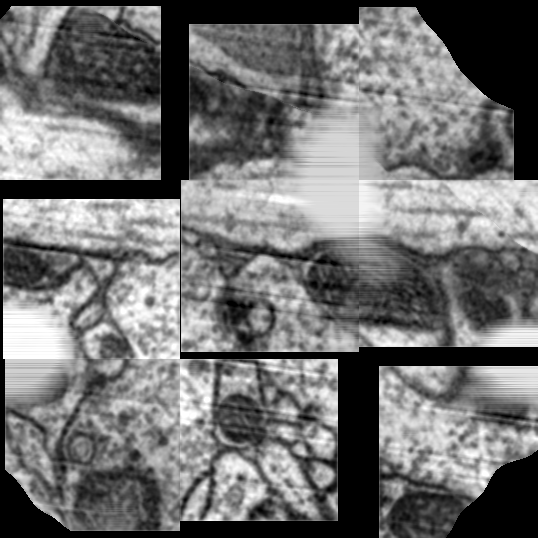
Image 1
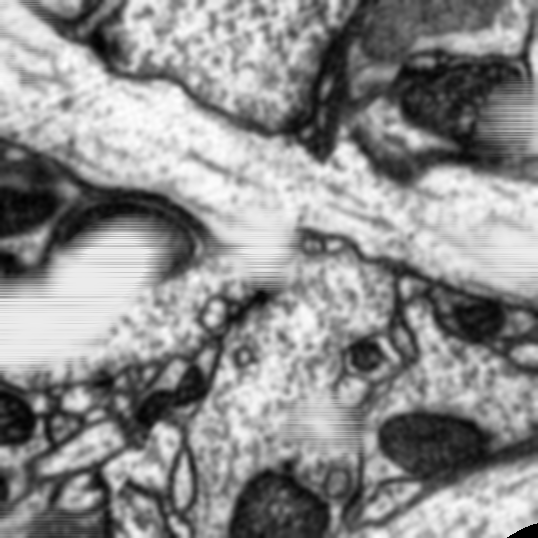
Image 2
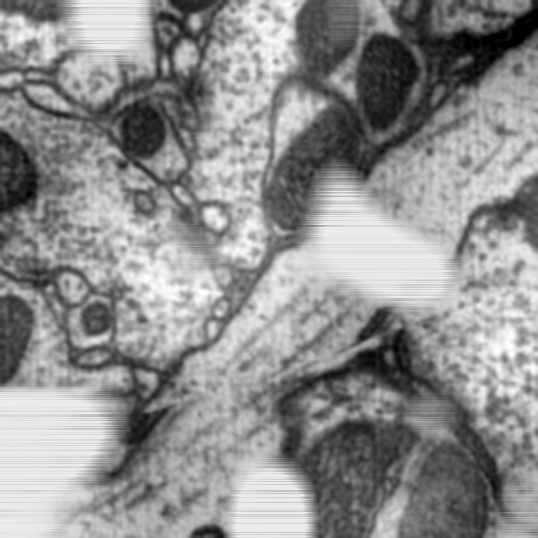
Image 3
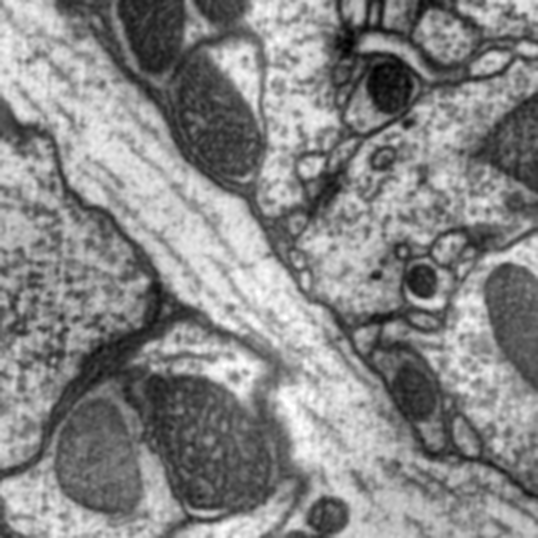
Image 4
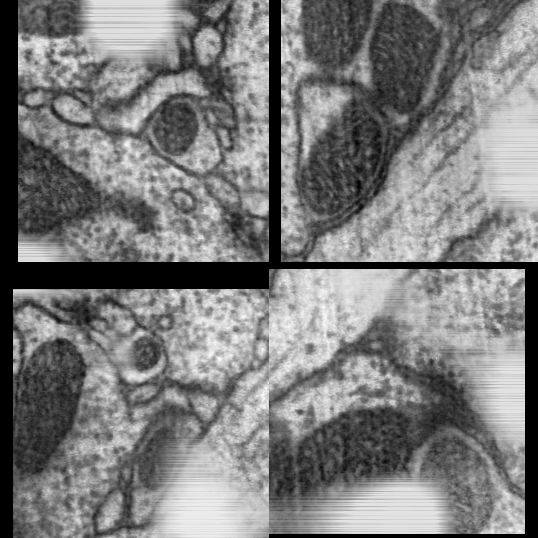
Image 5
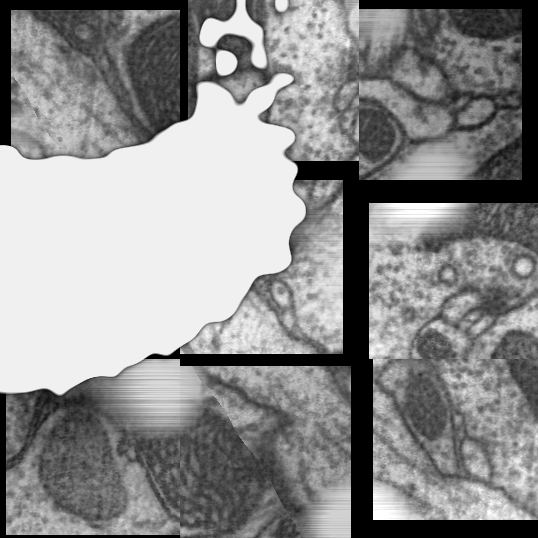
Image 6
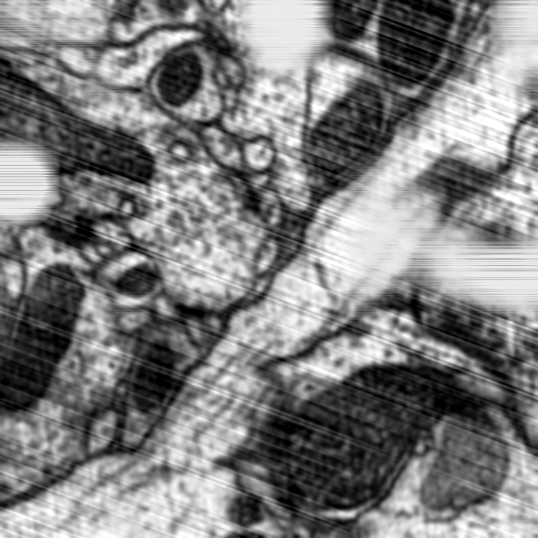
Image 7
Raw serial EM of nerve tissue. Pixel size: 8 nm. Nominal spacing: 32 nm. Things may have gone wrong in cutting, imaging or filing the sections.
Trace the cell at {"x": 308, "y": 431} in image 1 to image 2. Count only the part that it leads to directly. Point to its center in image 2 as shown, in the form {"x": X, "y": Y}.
{"x": 77, "y": 399}

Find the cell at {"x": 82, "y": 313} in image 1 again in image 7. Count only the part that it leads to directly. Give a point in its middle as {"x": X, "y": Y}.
{"x": 130, "y": 322}

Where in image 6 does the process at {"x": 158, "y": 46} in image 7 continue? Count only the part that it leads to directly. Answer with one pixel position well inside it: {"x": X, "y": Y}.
{"x": 420, "y": 121}

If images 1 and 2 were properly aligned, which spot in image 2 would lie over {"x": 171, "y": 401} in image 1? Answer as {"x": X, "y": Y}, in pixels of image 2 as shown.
{"x": 279, "y": 400}

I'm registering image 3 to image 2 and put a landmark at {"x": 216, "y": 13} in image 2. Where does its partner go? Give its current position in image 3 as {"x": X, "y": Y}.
{"x": 534, "y": 317}

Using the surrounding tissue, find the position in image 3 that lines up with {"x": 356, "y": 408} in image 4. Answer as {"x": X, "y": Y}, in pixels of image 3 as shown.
{"x": 191, "y": 436}

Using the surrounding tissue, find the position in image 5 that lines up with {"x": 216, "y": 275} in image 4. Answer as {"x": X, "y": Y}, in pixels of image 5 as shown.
{"x": 325, "y": 314}

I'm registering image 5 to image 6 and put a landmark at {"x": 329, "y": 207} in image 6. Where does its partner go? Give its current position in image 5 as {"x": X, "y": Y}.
{"x": 222, "y": 213}

